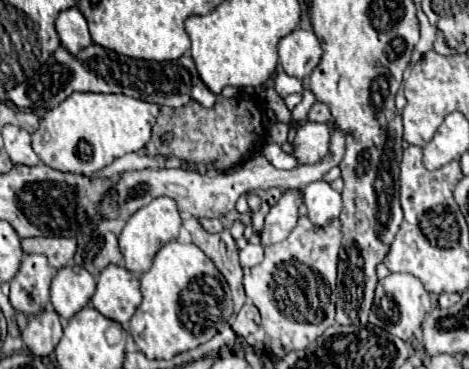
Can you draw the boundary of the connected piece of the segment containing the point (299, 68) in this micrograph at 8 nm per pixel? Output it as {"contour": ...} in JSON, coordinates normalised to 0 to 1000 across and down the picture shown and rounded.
{"contour":[[[629,79],[595,111],[595,171],[612,203],[655,209],[684,165],[689,133],[667,84]]]}

